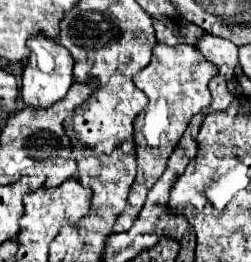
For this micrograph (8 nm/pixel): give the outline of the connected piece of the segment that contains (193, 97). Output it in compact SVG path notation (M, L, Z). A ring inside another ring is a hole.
M158 43L152 51L152 61L140 73L134 75L134 85L148 95L148 105L138 125L134 125L134 135L136 135L134 139L136 139L136 151L138 151L138 175L136 175L136 181L132 183L128 205L124 213L118 215L112 227L114 233L128 231L132 227L132 223L136 221L144 205L146 193L156 183L156 179L162 177L168 157L178 145L178 139L184 135L190 119L210 105L212 99L210 99L208 83L216 73L218 73L216 65L210 63L200 51L196 51L194 45L170 47L170 45Z

